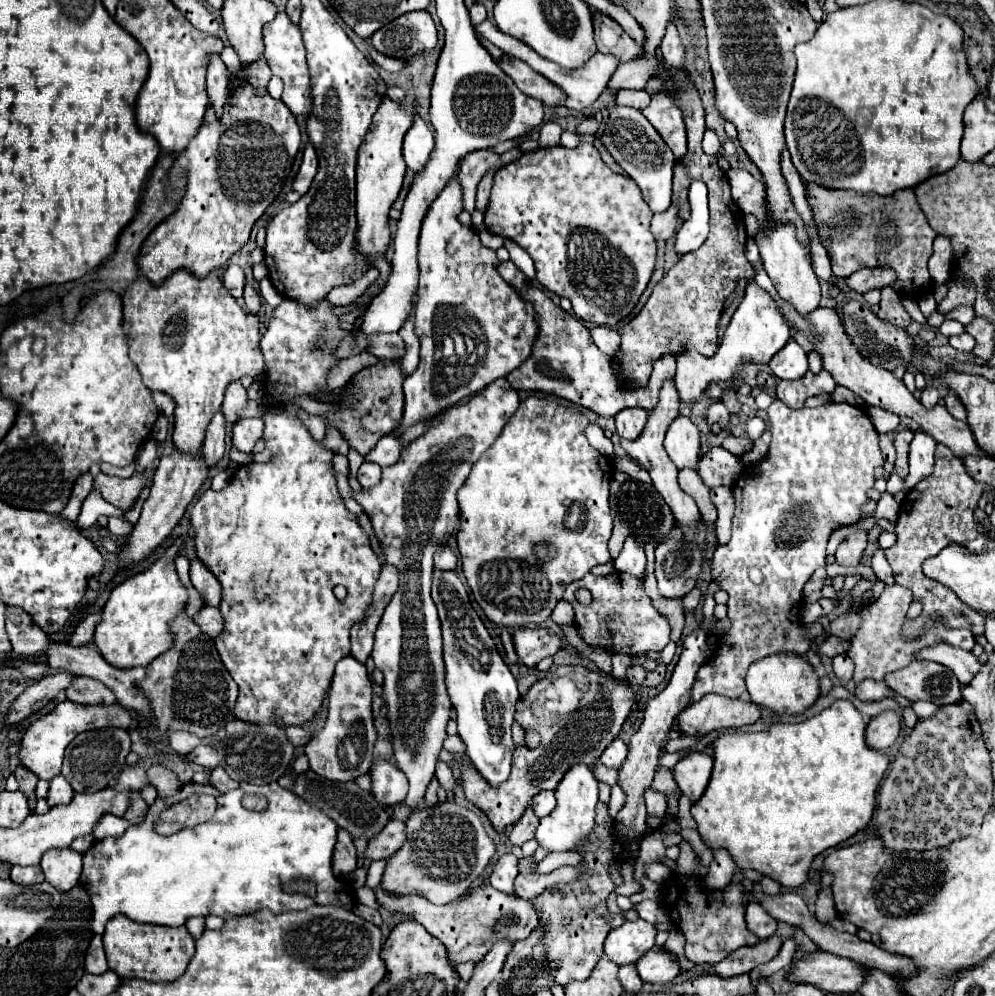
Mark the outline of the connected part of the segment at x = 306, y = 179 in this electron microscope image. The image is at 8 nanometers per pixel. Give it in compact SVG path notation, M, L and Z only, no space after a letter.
M307 143L305 147L305 153L303 153L303 163L301 163L301 169L293 181L293 191L297 193L307 193L313 177L317 173L317 153L315 153L315 147L311 143Z

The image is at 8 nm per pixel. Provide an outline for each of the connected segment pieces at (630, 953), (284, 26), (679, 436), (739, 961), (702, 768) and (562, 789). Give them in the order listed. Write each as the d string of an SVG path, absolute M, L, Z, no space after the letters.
M637 919L625 921L621 927L613 929L605 939L605 955L617 965L635 963L643 953L655 947L655 925Z
M277 13L277 17L263 25L263 41L265 41L265 61L271 67L273 75L281 77L285 83L281 101L291 109L295 117L309 117L313 109L313 97L311 97L311 85L309 85L309 71L305 63L305 47L301 41L299 27L287 17L287 13Z
M679 415L669 425L667 437L665 437L665 451L679 471L687 469L687 467L697 471L697 465L699 465L699 429L691 423L689 417Z
M773 935L769 939L759 941L757 945L737 949L735 953L727 955L721 963L711 965L709 971L717 973L719 977L733 977L733 975L749 973L755 967L771 961L779 953L779 949L781 949L781 937L779 935Z
M689 753L673 767L675 783L679 785L681 793L691 799L691 803L697 803L703 791L707 789L711 779L711 767L713 767L713 757L705 753Z
M575 765L565 773L563 781L557 785L555 797L557 797L557 807L551 811L551 815L541 819L535 831L535 839L547 853L575 851L577 847L583 845L583 841L587 841L589 833L595 827L595 805L599 801L597 779L593 777L587 765Z

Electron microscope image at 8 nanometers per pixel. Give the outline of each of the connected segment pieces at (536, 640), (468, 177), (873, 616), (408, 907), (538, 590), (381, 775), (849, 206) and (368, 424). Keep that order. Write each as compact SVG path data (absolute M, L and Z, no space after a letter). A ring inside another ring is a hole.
M515 627L513 643L515 643L515 651L519 655L519 663L527 665L529 669L533 669L543 657L555 655L563 647L563 639L557 633L553 633L551 629L545 629L545 627L525 627L523 633L517 633L517 627Z
M519 147L499 155L495 151L483 149L483 151L473 151L467 153L467 157L461 159L459 165L459 181L461 181L461 189L463 189L463 205L467 213L475 211L475 191L479 181L483 179L485 173L489 173L491 169L499 169L505 163L515 161L517 157L521 157Z
M895 583L895 585L887 585L877 601L865 603L859 609L861 625L859 625L857 633L853 635L853 639L849 641L849 651L847 651L847 655L855 663L855 671L853 671L855 683L861 683L865 679L883 681L887 673L903 669L905 665L915 661L917 653L925 647L947 643L947 645L955 645L955 647L961 647L961 649L973 649L975 637L969 629L945 629L943 621L935 621L936 623L923 634L921 639L911 641L911 643L903 641L899 637L899 625L903 623L909 605L911 605L911 591L907 587L901 587L901 585Z
M491 885L475 887L465 899L447 905L433 905L421 895L391 895L381 887L375 889L375 897L381 907L409 915L431 935L435 935L447 947L453 965L479 961L497 939L525 939L539 925L539 911L533 907L531 901L505 895L497 889L491 889Z
M529 397L513 413L497 441L473 465L465 485L459 489L461 527L457 545L463 563L463 575L475 601L497 625L513 627L543 623L561 601L565 587L581 579L597 565L611 561L607 541L613 519L609 513L609 481L615 473L613 461L593 449L585 437L589 419L573 407L557 405L547 399ZM503 561L521 561L527 565L493 565Z
M373 759L371 771L371 793L381 805L397 805L403 803L409 781L405 773L385 759Z
M809 183L807 201L813 209L821 241L827 247L827 255L837 277L849 277L863 267L887 265L897 271L901 285L909 285L909 297L919 299L925 295L923 287L931 287L927 261L933 253L933 239L937 233L923 217L913 189L903 189L889 197L879 197L861 195L855 191L823 189ZM879 207L893 207L893 211L877 211Z
M387 361L379 365L365 367L353 377L353 385L345 391L343 399L339 401L339 413L327 413L325 419L329 425L343 431L343 437L349 441L349 447L357 449L361 455L367 455L375 443L391 433L401 417L403 417L403 375L399 371L399 361Z

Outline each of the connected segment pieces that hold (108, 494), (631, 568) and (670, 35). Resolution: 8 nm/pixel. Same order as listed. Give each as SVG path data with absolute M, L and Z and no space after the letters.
M99 473L93 481L93 489L99 491L107 503L121 507L121 509L127 509L133 505L143 485L145 485L145 475L133 475L129 479L119 479L119 477Z
M627 539L623 551L615 559L617 573L631 573L633 577L641 577L645 573L645 553L643 547L635 539Z
M667 23L667 31L665 31L665 37L661 41L659 51L661 51L661 57L663 57L663 61L667 65L687 71L687 65L685 65L685 47L681 45L681 37L677 33L675 23Z

